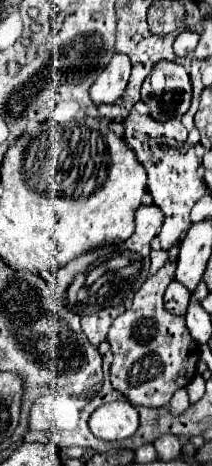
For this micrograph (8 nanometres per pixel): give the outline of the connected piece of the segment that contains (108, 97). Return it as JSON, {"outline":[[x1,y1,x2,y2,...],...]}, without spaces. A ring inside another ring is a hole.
{"outline":[[117,53,89,89,89,95,91,95,93,103,95,105,115,103,127,87,129,73,131,73,129,57]]}

